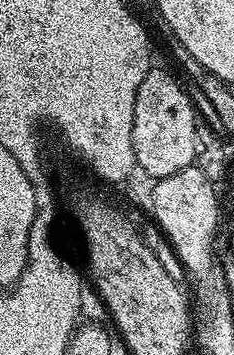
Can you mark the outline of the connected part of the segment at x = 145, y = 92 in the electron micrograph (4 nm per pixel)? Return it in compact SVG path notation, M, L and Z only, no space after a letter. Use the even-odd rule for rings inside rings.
M152 68L148 71L136 92L132 124L132 148L137 169L143 170L150 180L157 180L195 165L199 133L200 127L194 123L194 106L185 88L166 70Z

